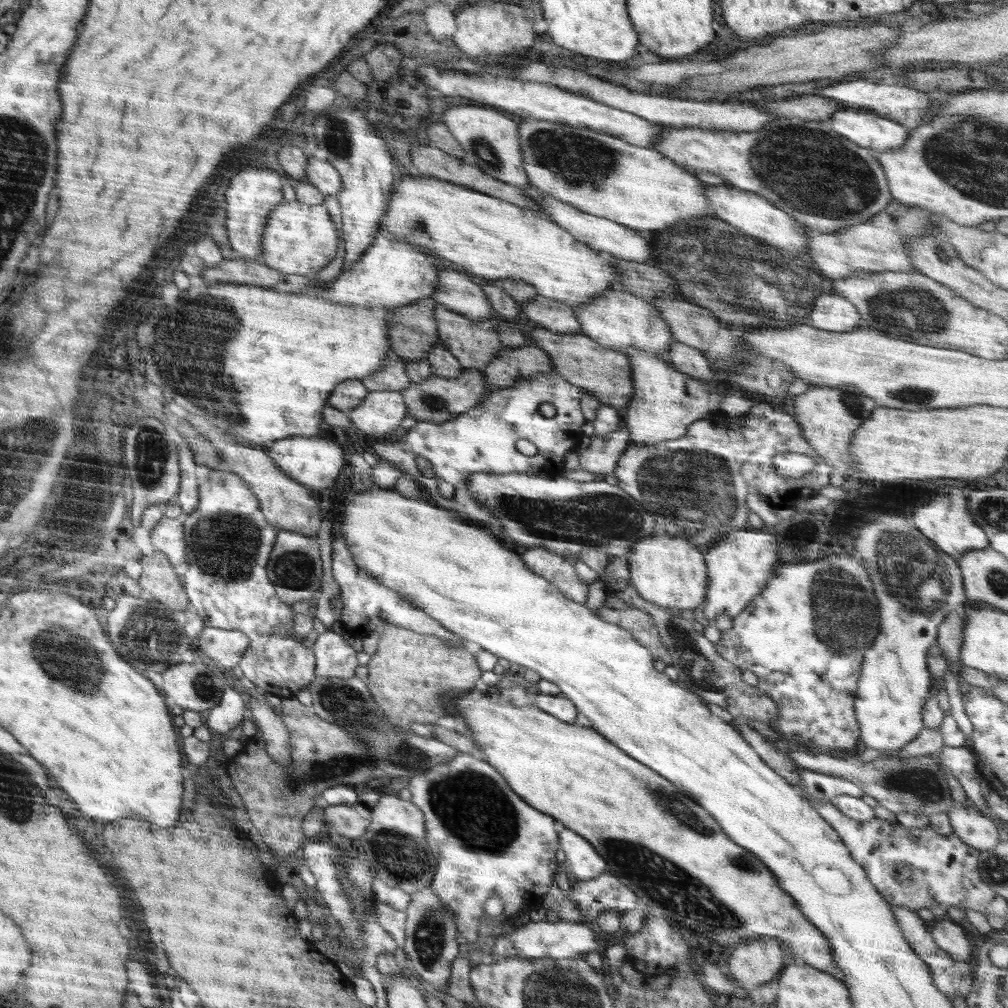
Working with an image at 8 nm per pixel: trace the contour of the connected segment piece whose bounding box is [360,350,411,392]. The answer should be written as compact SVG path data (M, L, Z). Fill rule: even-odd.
M394 351L388 352L385 366L380 372L374 372L360 380L361 384L372 392L376 391L402 391L410 386L410 377L406 373L406 360Z

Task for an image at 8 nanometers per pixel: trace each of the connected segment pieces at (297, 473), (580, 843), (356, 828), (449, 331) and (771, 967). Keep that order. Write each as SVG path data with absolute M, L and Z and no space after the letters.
M304 436L290 437L274 442L270 448L268 456L272 462L278 466L284 474L294 479L296 482L304 485L310 490L321 488L331 488L334 486L336 479L344 470L344 452L340 444L330 438Z
M562 830L559 848L564 850L567 862L570 863L571 878L588 880L606 873L608 867L606 860L582 835L572 830Z
M327 805L324 823L334 832L353 840L360 838L371 822L371 810L364 805Z
M436 305L434 319L438 329L439 342L451 352L465 369L484 369L498 356L498 350L504 347L495 332L495 322L491 320L470 320L470 318L448 310L444 305Z
M762 936L762 940L744 942L738 946L728 958L728 968L734 976L734 982L738 982L742 988L752 990L764 982L774 980L774 976L780 974L787 965L781 945L781 941L775 937Z

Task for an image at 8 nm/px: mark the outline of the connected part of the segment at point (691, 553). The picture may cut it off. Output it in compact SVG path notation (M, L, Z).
M652 536L652 538L642 538L637 540L629 550L628 568L630 574L628 579L630 584L644 600L652 602L661 607L676 609L695 609L704 604L706 600L706 588L708 583L708 570L706 570L706 560L702 558L704 552L696 550L690 546L684 538L672 538L672 536Z

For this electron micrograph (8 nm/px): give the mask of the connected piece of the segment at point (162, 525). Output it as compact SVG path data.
M163 517L151 532L151 543L162 552L173 567L187 561L187 545L183 522Z

